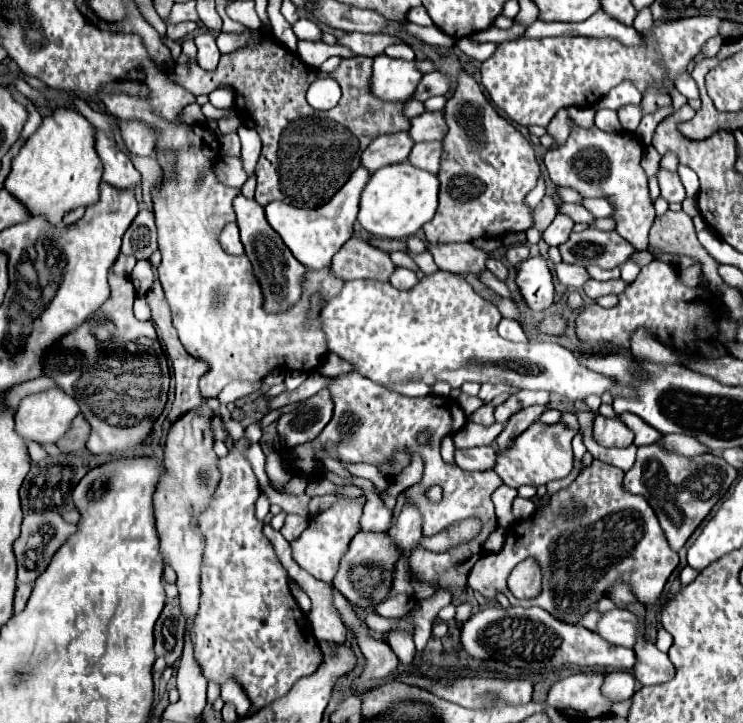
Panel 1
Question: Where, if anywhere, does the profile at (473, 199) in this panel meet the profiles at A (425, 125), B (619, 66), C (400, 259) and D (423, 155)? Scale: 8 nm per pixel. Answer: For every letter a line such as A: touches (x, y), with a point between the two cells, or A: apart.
A: touches (445, 124)
B: touches (493, 103)
C: apart
D: touches (440, 157)

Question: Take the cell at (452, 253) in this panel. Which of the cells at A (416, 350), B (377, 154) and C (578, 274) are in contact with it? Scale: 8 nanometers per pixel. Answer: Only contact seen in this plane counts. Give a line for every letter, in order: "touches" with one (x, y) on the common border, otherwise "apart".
A: touches (451, 272)
B: apart
C: apart

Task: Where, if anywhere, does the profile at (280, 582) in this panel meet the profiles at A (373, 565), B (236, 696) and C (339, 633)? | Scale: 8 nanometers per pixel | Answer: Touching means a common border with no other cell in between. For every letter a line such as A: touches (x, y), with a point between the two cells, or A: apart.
A: apart
B: touches (239, 685)
C: touches (275, 552)

